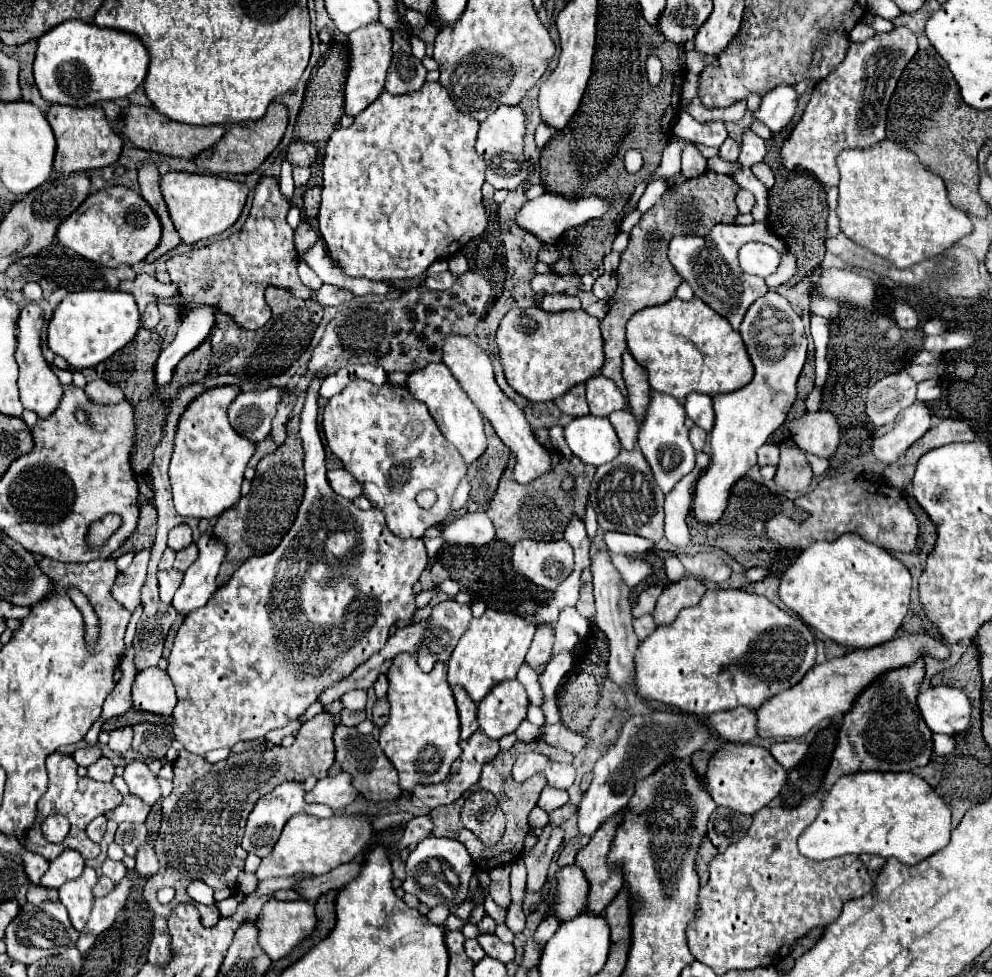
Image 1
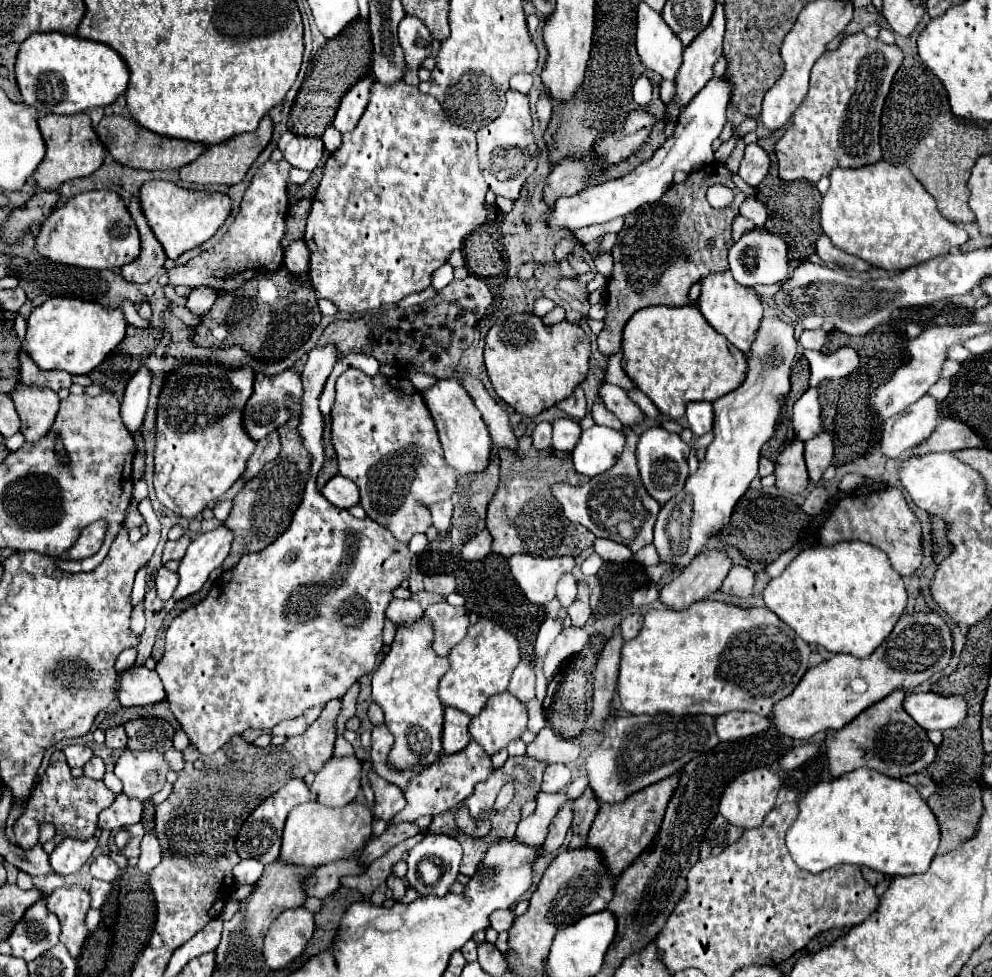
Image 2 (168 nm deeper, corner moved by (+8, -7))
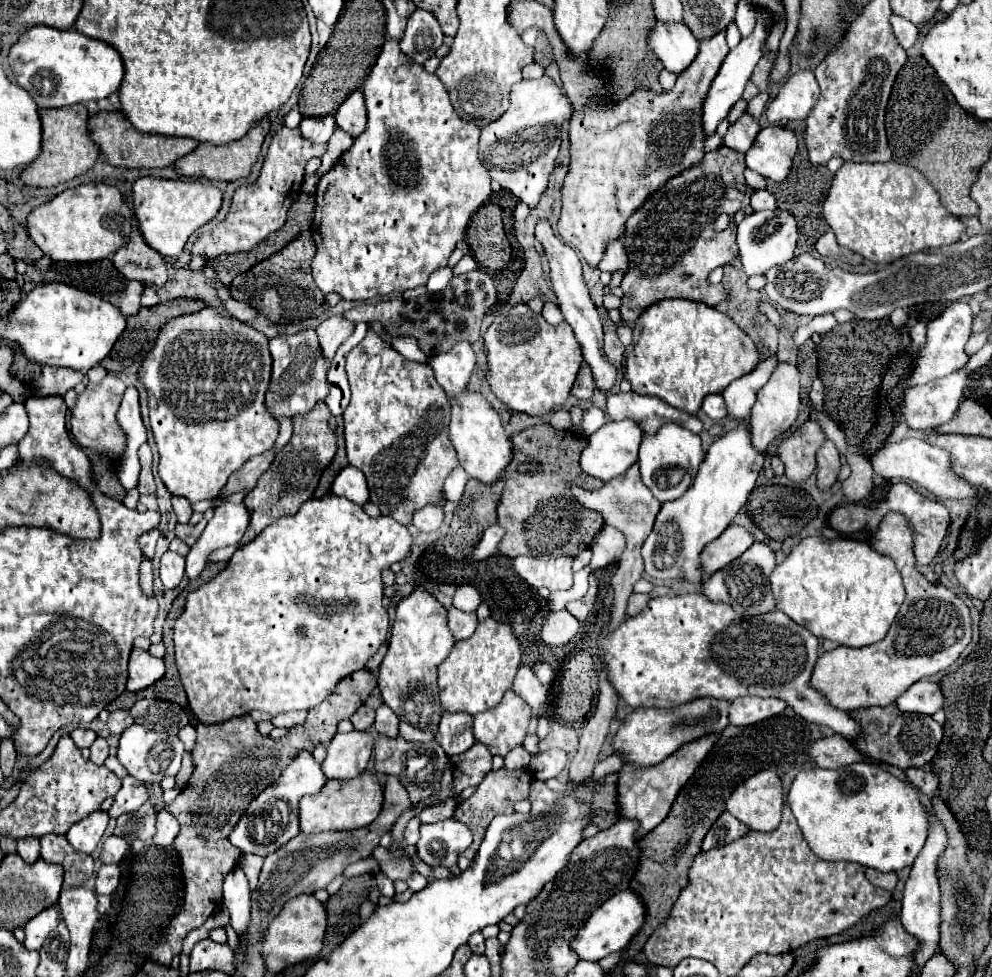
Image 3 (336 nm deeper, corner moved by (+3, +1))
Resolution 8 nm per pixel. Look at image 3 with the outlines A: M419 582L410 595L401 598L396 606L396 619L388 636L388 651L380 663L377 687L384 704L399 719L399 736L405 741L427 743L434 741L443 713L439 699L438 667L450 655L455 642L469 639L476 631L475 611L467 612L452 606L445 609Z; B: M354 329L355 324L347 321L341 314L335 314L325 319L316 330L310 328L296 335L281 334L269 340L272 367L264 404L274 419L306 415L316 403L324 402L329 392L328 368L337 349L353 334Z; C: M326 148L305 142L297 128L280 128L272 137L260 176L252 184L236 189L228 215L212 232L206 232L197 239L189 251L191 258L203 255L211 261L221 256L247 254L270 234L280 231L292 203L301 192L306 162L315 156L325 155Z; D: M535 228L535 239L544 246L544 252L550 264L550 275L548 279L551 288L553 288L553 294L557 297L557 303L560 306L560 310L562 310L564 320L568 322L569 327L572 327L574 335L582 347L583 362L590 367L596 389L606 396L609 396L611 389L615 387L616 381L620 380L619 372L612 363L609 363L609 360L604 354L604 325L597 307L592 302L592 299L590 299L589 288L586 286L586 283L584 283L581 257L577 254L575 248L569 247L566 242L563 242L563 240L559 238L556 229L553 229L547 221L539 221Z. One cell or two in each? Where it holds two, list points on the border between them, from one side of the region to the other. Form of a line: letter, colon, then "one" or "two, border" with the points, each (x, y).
A: two, border (447, 610), (447, 627), (455, 641)
B: two, border (316, 330), (320, 354), (329, 364)
C: one
D: one

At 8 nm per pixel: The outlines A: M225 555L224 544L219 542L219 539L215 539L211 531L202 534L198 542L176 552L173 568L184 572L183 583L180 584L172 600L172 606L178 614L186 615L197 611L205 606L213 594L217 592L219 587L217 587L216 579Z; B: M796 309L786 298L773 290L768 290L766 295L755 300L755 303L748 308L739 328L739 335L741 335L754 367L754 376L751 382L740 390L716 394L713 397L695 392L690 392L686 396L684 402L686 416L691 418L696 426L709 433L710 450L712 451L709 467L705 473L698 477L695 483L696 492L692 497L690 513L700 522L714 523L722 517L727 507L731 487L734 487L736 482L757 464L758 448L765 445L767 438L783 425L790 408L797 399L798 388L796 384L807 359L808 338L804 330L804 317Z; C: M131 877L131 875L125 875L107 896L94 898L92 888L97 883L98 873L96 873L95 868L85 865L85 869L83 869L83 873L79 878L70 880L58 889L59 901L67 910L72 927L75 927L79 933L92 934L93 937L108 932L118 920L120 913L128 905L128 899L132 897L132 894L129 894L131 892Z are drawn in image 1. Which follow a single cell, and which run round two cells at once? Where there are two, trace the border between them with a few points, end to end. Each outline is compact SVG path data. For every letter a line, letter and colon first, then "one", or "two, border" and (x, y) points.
A: two, border (196, 543), (195, 545), (198, 548), (196, 559), (184, 572)
B: two, border (712, 397), (713, 425), (710, 433)
C: two, border (94, 898), (89, 915), (82, 927), (82, 932)

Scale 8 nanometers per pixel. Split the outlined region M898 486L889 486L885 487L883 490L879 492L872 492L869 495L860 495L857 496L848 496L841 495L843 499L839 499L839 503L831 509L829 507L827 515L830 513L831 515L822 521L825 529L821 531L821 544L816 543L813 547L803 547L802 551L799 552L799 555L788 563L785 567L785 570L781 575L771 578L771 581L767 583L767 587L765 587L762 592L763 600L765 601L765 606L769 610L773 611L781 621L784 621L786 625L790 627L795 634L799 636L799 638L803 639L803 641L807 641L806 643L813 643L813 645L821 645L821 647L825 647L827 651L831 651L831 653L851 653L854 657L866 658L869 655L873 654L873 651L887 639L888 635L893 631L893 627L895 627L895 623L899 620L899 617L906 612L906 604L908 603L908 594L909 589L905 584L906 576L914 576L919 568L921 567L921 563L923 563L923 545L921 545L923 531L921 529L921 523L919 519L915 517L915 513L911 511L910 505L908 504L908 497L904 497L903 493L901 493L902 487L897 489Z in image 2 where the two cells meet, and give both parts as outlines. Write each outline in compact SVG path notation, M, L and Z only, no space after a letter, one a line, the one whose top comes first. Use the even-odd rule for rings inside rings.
M897 485L889 486L877 493L872 492L859 497L841 495L843 499L839 499L839 503L833 509L829 507L827 515L830 510L831 515L822 521L825 529L821 531L821 544L833 546L842 541L870 543L887 555L893 569L902 578L914 576L923 563L923 531L919 519L909 508L908 497L901 493L903 488L897 488Z
M842 541L842 543L836 543L836 545L833 546L816 543L813 547L803 547L802 551L799 552L799 555L797 555L791 563L786 565L783 573L777 577L771 578L771 581L767 583L767 587L764 589L762 596L766 608L773 611L773 613L775 613L781 621L784 621L790 629L795 631L795 634L803 639L803 641L807 641L806 643L813 643L813 645L821 645L821 647L825 647L825 649L831 651L831 653L851 653L850 655L860 658L866 658L873 654L873 651L875 651L875 649L887 639L888 635L891 634L899 617L901 617L903 612L907 611L907 597L910 592L905 584L905 579L893 569L887 555L885 555L883 551L880 551L878 547L873 547L870 543L857 541Z

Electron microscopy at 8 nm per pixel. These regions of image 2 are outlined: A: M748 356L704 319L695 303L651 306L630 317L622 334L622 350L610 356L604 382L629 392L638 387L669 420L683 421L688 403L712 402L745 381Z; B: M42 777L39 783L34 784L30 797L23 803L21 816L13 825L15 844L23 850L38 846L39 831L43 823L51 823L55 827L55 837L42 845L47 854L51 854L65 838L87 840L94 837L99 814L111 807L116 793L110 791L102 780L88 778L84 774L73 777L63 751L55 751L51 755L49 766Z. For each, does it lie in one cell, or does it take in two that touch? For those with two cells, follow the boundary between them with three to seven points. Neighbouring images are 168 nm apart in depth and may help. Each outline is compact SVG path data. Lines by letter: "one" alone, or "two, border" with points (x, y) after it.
A: two, border (622, 350), (621, 366), (634, 386)
B: one

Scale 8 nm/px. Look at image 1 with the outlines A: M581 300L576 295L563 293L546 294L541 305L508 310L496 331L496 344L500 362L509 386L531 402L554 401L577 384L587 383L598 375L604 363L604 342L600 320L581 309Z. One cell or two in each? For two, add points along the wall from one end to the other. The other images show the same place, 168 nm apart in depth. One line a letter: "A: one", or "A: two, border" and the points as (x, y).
A: two, border (540, 305), (542, 309), (547, 311), (580, 309)

